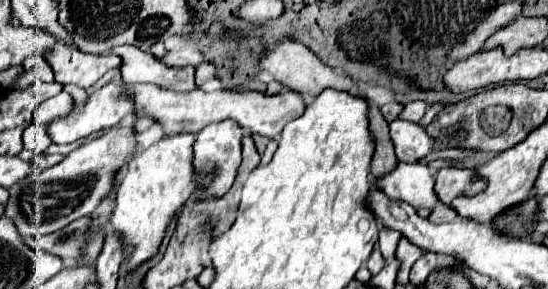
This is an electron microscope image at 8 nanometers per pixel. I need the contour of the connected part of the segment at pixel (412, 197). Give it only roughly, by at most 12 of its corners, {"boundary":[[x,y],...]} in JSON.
{"boundary":[[400,163],[374,185],[390,199],[430,209],[428,221],[458,217],[438,201],[434,177],[422,163]]}

